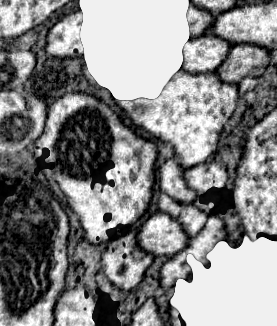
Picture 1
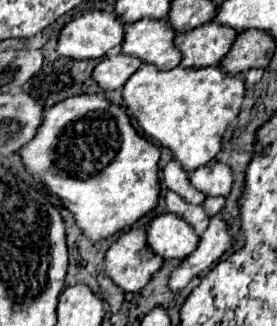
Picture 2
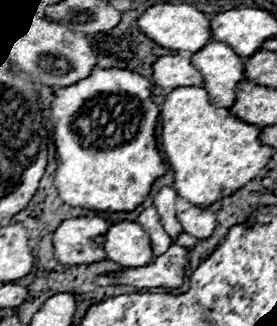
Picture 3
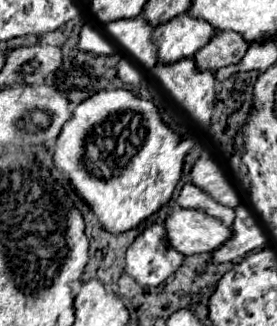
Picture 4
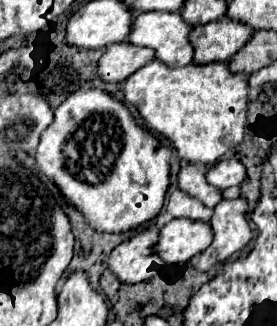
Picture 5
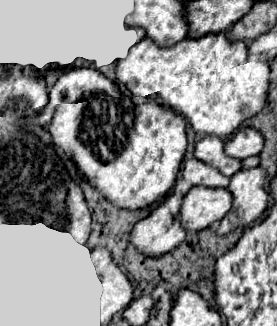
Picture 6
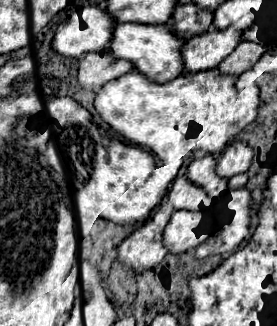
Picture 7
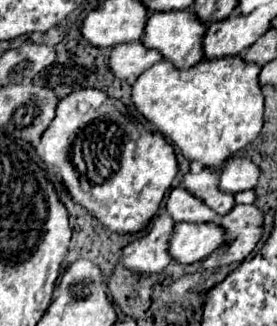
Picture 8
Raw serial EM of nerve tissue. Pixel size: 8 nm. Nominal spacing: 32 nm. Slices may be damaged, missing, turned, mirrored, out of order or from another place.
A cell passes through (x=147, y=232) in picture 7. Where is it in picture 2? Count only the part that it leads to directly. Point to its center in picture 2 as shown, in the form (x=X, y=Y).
(x=129, y=262)

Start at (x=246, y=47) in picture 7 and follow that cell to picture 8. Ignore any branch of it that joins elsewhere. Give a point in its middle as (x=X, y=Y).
(x=274, y=42)

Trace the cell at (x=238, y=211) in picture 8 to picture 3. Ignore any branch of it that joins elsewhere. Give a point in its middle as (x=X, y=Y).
(x=167, y=271)

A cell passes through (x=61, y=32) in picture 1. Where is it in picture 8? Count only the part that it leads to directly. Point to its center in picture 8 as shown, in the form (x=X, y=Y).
(x=122, y=19)

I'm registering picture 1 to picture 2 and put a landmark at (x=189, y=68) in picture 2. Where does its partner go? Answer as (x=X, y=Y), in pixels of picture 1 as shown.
(x=191, y=71)

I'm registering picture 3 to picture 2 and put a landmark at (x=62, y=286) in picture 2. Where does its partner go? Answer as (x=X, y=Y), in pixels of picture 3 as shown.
(x=5, y=221)

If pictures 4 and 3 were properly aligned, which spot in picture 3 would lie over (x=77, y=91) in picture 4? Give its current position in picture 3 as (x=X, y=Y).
(x=111, y=58)

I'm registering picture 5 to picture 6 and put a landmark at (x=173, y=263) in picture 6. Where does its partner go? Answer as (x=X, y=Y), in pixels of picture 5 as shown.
(x=149, y=291)

